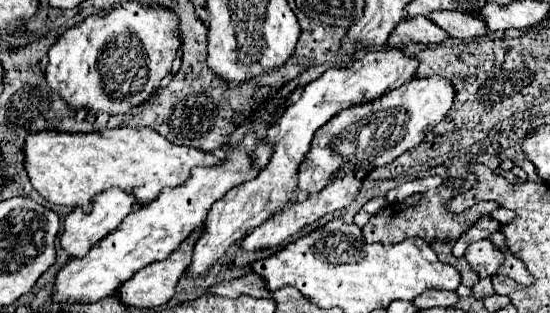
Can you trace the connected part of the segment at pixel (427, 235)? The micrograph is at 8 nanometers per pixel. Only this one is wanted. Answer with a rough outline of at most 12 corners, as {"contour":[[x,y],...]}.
{"contour":[[443,187],[411,195],[371,215],[367,243],[421,237],[473,287],[479,277],[455,241],[482,215],[479,203],[461,215],[447,209]]}

